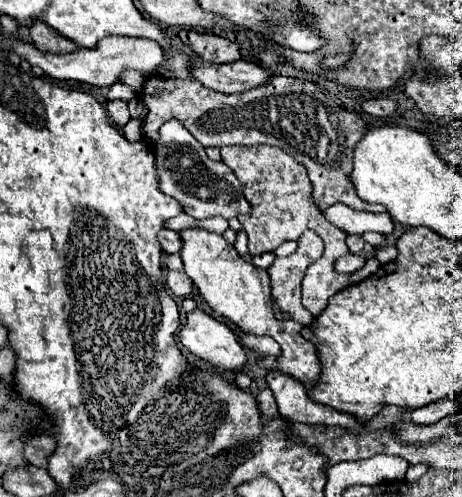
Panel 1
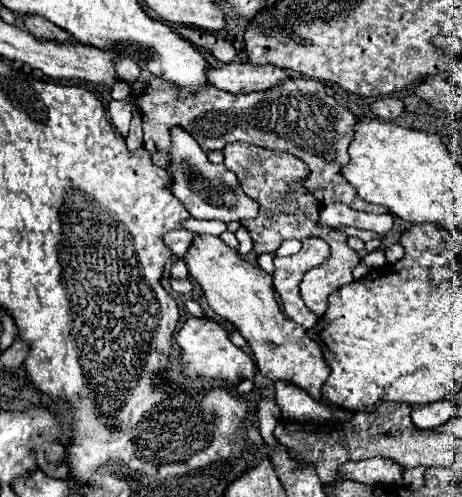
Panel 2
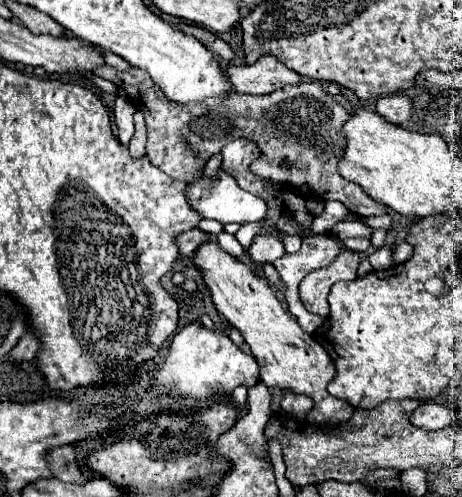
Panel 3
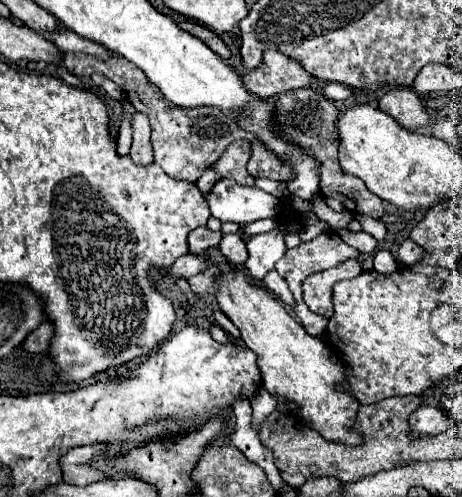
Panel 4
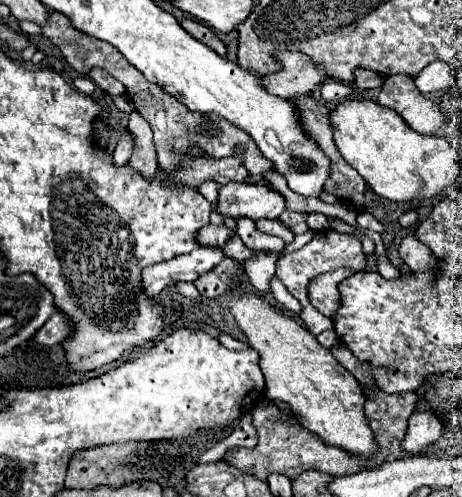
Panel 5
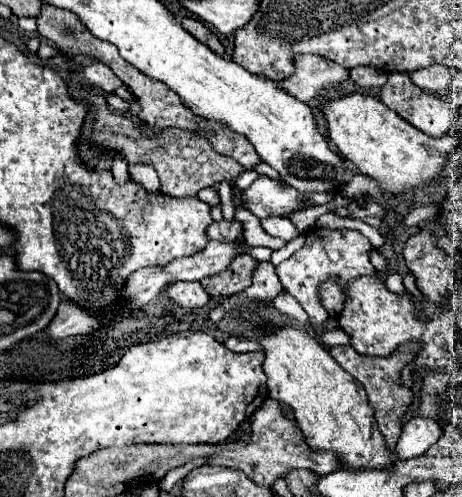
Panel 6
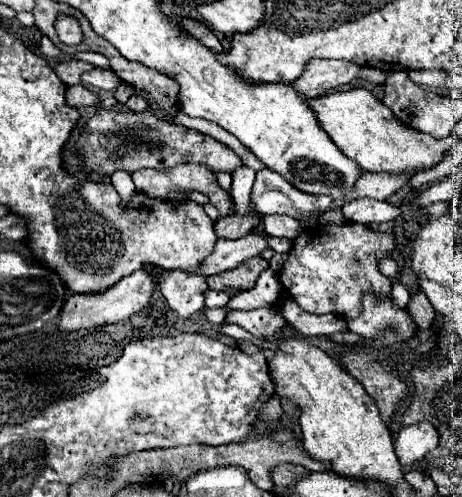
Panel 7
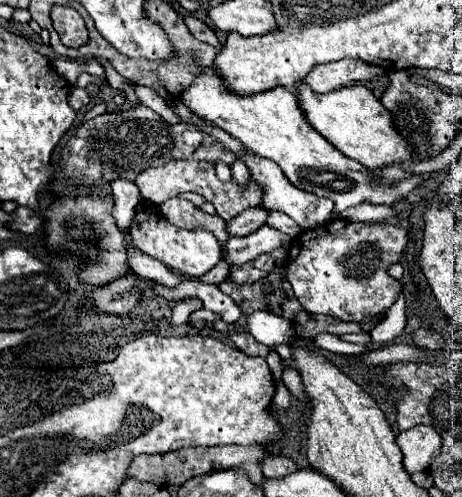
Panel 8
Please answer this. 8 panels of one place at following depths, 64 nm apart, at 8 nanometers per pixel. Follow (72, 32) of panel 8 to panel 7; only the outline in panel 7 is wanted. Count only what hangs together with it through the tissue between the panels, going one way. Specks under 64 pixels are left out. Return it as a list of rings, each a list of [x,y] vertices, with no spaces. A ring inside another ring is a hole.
[[[59,14],[56,18],[55,29],[60,36],[60,40],[64,44],[80,44],[82,42],[82,30],[80,30],[80,24],[72,16],[66,14]]]

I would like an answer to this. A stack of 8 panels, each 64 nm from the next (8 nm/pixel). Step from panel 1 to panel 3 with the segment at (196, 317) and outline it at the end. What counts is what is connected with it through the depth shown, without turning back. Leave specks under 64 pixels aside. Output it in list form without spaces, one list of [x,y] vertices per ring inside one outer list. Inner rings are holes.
[[[186,324],[176,336],[170,346],[168,358],[156,366],[154,370],[154,390],[164,392],[164,394],[178,394],[178,396],[188,396],[198,400],[200,404],[206,404],[210,400],[210,394],[230,394],[236,386],[244,384],[252,388],[258,382],[258,364],[252,354],[246,354],[242,348],[238,348],[220,328],[208,330],[202,324]]]

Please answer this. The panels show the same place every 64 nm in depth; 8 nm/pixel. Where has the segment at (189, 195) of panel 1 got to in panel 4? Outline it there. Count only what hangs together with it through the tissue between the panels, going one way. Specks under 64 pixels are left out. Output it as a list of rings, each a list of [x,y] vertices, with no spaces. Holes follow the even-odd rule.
[[[218,180],[208,194],[204,194],[204,200],[208,202],[210,216],[218,218],[220,222],[236,222],[236,224],[250,224],[254,220],[262,218],[276,218],[276,196],[260,190],[260,188],[248,188],[240,186],[234,180]]]

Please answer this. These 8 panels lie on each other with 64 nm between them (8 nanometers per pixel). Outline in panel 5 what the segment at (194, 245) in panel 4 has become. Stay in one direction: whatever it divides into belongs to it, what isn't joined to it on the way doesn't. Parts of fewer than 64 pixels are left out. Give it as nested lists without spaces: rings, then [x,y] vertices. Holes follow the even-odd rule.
[[[208,224],[208,226],[204,226],[204,228],[200,228],[196,232],[196,242],[200,246],[222,248],[232,234],[234,232],[230,232],[230,228],[226,228],[226,226],[212,226],[212,224]]]

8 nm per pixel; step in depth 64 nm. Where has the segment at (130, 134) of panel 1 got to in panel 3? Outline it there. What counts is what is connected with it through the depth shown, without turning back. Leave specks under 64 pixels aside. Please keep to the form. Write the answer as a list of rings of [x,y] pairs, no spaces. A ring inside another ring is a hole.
[[[140,110],[134,114],[134,128],[136,132],[128,144],[128,150],[134,158],[140,158],[146,154],[146,124],[144,124],[144,116],[140,114]]]

